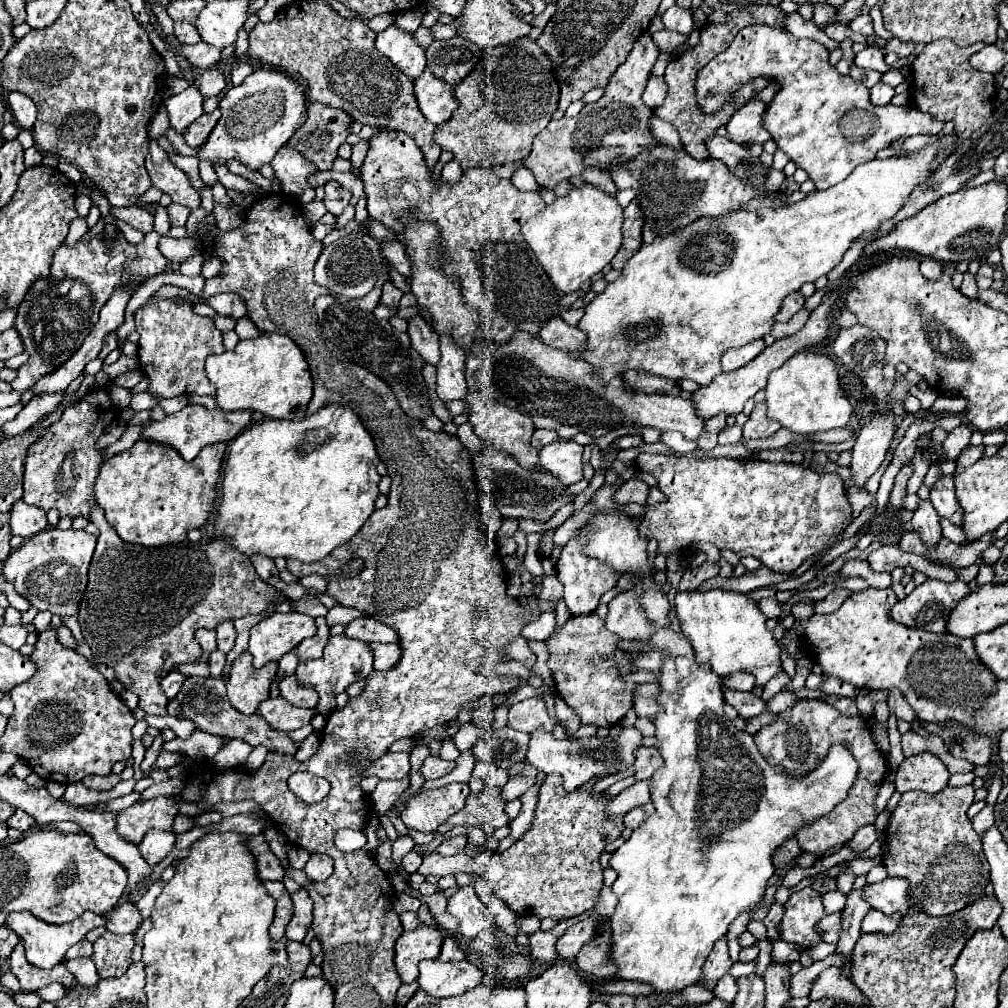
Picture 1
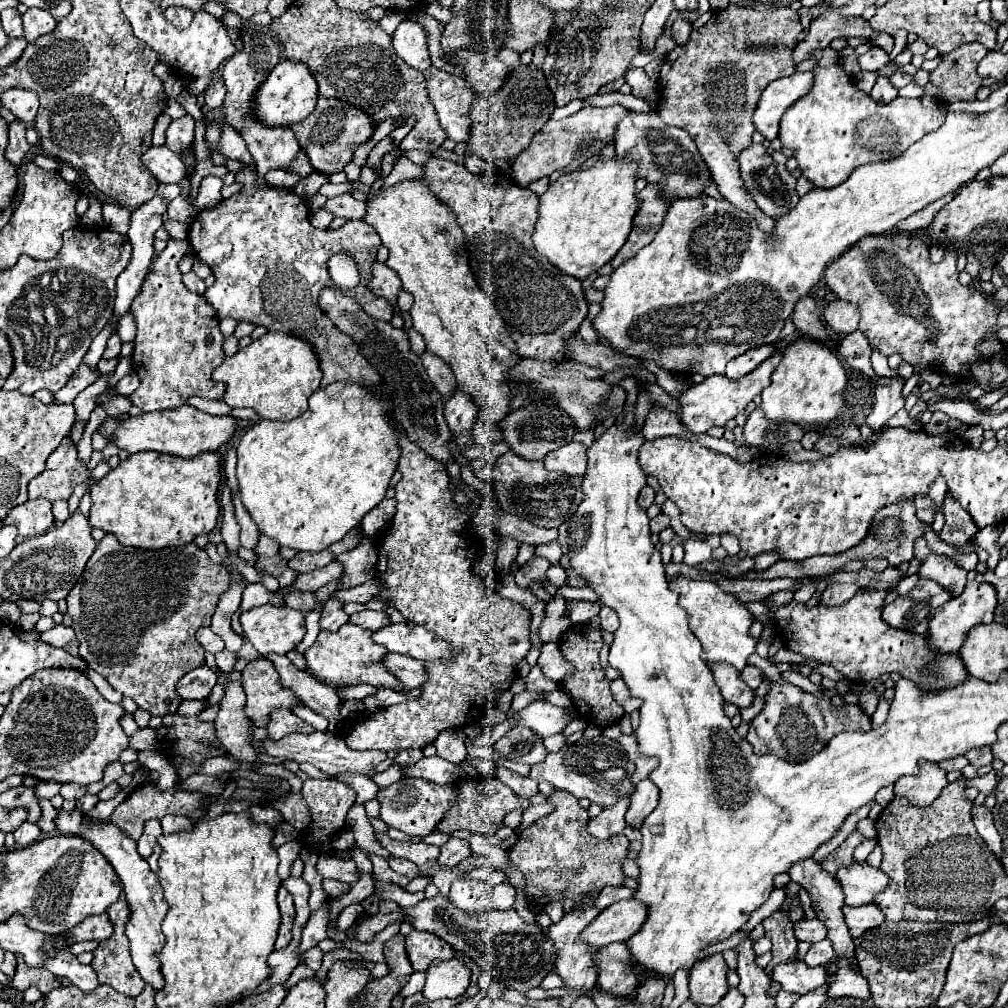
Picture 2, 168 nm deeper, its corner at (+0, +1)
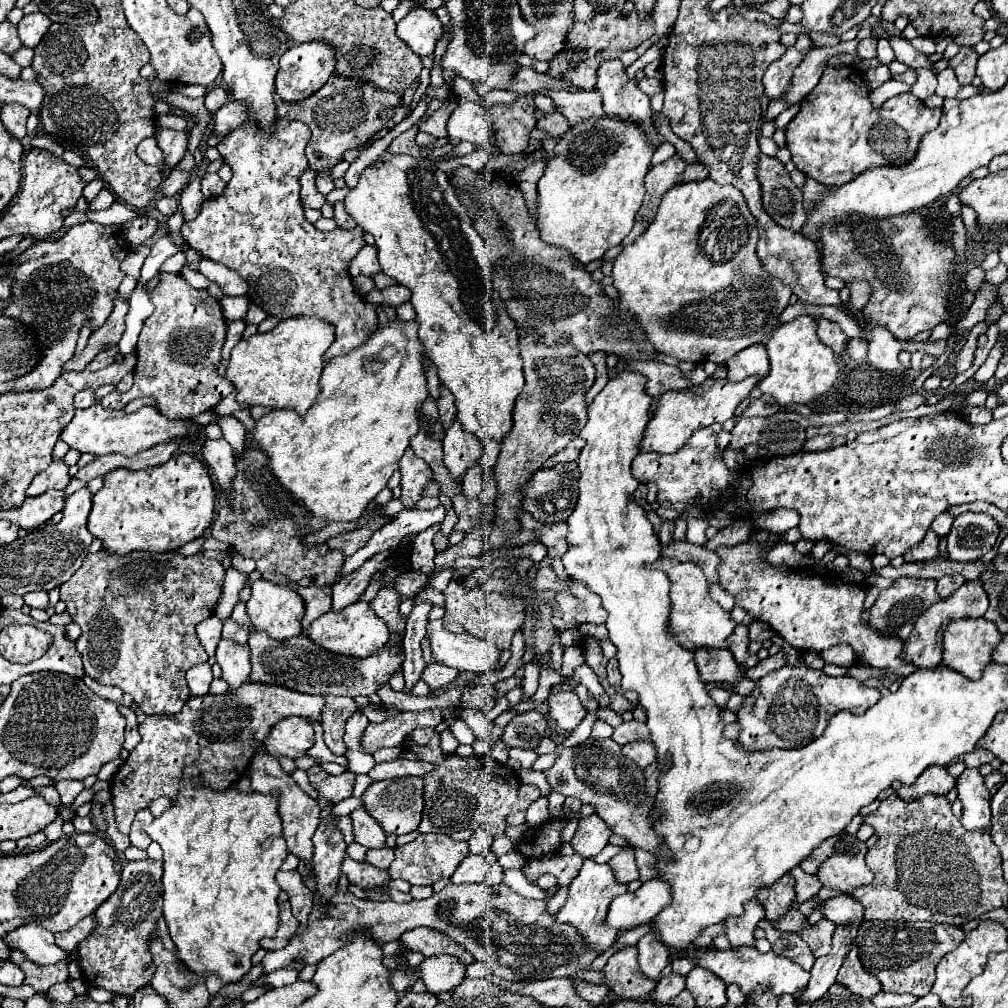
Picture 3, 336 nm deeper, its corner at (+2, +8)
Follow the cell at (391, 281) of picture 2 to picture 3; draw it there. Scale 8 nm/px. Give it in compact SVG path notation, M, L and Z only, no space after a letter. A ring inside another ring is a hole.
M365 246L357 258L353 258L353 264L349 268L349 274L355 276L367 276L373 278L377 272L381 272L379 262L377 262L377 248L375 246Z

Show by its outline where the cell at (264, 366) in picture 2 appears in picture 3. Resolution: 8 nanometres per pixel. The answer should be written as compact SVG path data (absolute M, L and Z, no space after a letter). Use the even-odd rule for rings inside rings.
M315 316L289 318L279 322L271 332L255 334L247 340L241 340L233 350L227 366L227 378L235 384L237 402L243 406L269 406L269 408L293 408L299 416L305 416L309 406L319 394L319 376L323 370L323 354L333 344L333 328L321 322Z

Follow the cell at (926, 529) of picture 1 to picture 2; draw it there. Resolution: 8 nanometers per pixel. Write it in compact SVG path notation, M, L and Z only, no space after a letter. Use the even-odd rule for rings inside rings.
M917 539L915 541L915 557L921 559L921 569L919 569L921 577L933 579L945 591L949 591L953 597L957 597L965 589L967 571L957 567L949 557L933 553L927 547L925 539Z

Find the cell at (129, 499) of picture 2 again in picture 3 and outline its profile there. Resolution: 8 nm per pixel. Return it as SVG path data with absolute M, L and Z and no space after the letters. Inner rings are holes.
M175 454L171 456L171 460L167 460L165 464L159 464L159 466L149 466L145 470L127 470L127 468L115 468L113 472L107 472L103 476L103 488L93 496L93 508L91 508L91 514L89 514L89 522L87 522L87 528L89 532L95 536L95 538L101 538L103 540L103 546L109 550L109 552L131 552L131 550L149 550L149 552L167 552L167 550L177 550L181 546L185 546L187 542L199 538L211 524L213 520L213 512L215 512L215 490L213 490L213 484L211 484L211 478L209 478L209 472L207 472L207 466L191 456L191 454Z

